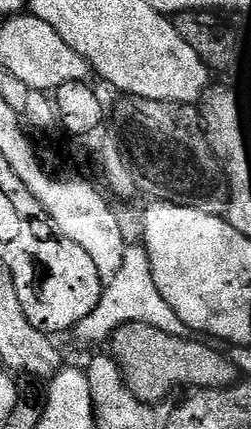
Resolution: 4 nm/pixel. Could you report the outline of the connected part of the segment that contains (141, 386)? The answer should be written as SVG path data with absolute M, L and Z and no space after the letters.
M143 321L143 322L136 322L136 323L126 323L126 325L120 325L119 328L117 328L111 333L110 337L106 342L107 347L110 346L110 348L108 348L109 355L115 360L117 366L120 369L122 384L127 388L128 391L130 391L131 395L134 396L137 402L139 402L141 405L144 406L147 406L147 404L154 404L160 401L170 388L188 387L186 388L188 390L216 389L216 387L218 387L223 383L224 378L221 378L222 374L220 372L220 360L222 364L221 355L219 358L218 355L214 354L212 349L198 343L201 341L192 338L190 338L190 341L187 341L186 339L180 338L178 336L171 336L170 333L164 332L162 330L156 330L154 327L150 326L149 324L150 323Z

